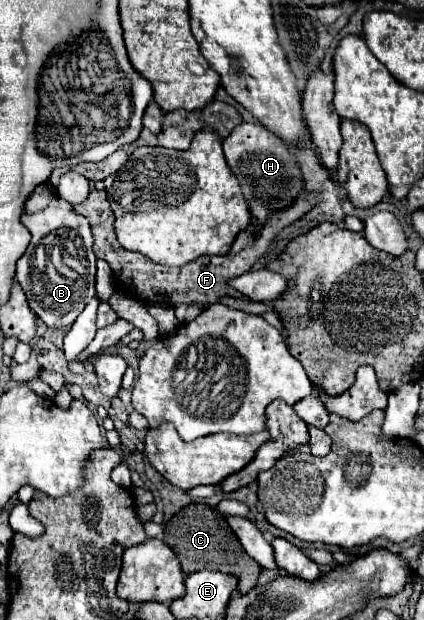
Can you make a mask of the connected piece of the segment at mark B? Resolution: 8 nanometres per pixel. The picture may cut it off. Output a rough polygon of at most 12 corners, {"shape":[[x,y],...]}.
{"shape":[[54,197],[24,213],[16,281],[48,327],[96,295],[90,223]]}

